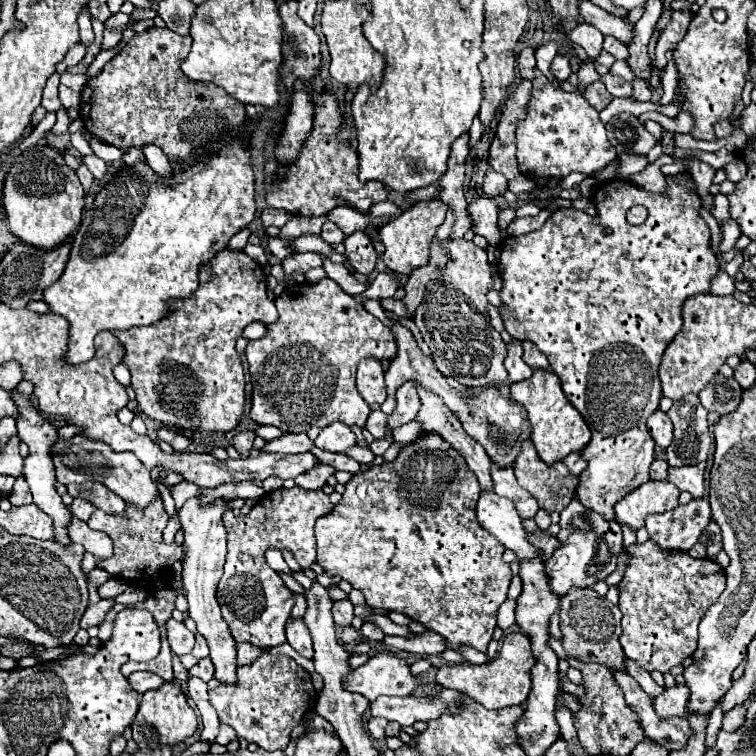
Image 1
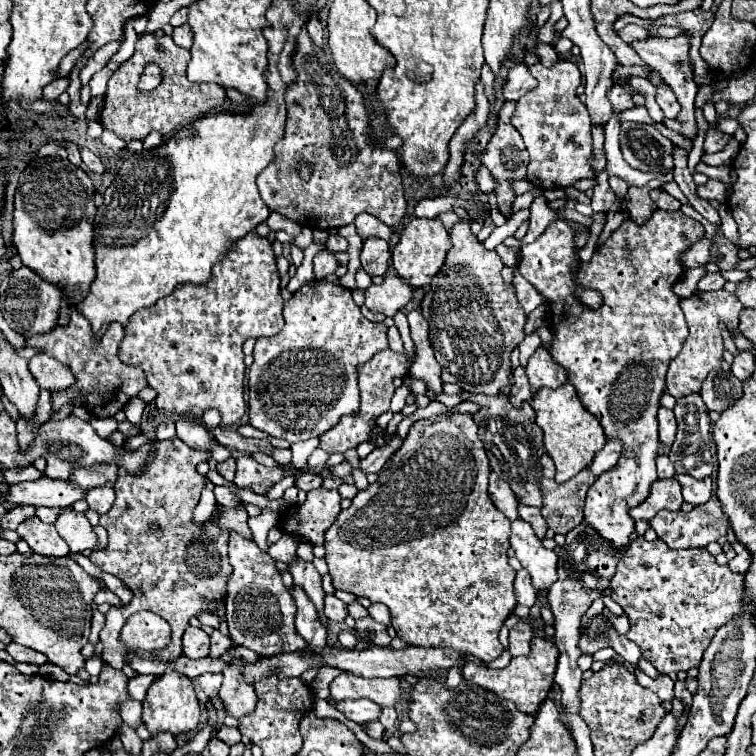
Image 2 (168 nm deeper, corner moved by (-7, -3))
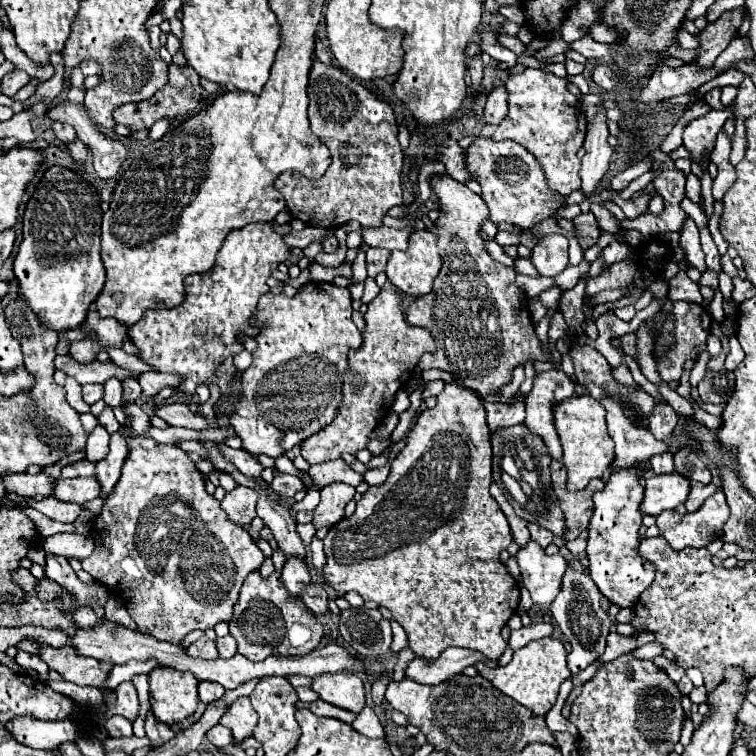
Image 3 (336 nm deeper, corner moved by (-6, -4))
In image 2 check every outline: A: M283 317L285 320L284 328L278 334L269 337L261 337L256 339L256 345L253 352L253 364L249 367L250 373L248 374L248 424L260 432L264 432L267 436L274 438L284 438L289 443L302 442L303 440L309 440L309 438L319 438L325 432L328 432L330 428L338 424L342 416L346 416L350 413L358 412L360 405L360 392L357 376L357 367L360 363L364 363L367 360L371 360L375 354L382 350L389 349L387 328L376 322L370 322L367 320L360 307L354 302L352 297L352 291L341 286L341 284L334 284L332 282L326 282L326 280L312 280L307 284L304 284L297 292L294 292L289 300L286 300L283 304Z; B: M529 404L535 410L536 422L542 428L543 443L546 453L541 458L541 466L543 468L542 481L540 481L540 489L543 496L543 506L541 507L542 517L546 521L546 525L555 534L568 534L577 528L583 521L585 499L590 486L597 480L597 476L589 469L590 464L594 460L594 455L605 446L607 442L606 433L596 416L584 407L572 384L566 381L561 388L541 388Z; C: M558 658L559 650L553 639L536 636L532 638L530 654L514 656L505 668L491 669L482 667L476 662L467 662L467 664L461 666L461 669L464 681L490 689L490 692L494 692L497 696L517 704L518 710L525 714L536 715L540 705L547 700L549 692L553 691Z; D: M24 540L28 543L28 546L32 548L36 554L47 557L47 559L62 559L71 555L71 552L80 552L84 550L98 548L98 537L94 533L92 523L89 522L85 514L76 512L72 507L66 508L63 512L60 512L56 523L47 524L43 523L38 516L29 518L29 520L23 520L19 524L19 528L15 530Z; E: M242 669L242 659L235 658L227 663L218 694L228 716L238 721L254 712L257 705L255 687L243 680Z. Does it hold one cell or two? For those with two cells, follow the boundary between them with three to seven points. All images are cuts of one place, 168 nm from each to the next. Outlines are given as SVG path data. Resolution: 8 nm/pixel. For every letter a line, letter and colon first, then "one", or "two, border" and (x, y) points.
A: one
B: two, border (546, 452), (554, 464), (554, 477), (559, 482), (564, 482), (582, 469), (588, 469)
C: one
D: two, border (54, 525), (55, 530), (71, 551)
E: one

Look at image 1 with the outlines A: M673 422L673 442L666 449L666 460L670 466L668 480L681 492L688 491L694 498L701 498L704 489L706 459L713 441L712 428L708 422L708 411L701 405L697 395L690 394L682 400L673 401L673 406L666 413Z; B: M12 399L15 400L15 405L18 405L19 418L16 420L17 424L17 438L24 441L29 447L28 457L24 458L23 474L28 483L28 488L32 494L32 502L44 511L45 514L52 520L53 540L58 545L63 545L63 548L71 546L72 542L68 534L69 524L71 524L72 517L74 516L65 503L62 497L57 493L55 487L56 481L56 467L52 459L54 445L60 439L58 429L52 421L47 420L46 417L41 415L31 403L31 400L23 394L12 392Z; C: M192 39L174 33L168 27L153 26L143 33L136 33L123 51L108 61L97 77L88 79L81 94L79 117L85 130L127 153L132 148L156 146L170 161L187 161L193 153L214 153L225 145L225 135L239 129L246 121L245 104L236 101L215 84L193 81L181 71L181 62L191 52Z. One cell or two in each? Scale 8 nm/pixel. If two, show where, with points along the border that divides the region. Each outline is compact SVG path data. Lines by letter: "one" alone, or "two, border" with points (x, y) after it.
A: two, border (704, 462), (699, 461), (683, 466), (670, 466)
B: one
C: one

